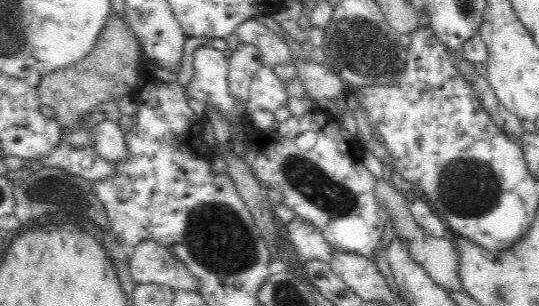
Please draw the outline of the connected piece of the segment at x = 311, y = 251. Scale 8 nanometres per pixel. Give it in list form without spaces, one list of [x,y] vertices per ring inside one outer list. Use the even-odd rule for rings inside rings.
[[[298,216],[289,222],[287,227],[293,247],[302,262],[312,259],[331,262],[333,249],[326,243],[319,228]]]

